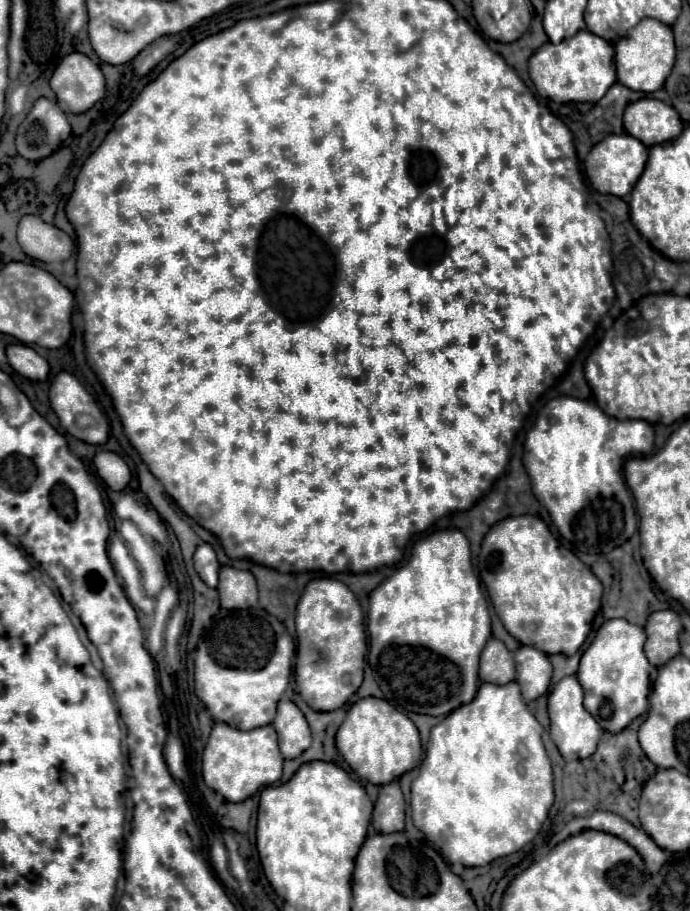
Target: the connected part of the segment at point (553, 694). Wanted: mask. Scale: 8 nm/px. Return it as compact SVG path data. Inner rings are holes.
M564 677L548 695L548 715L550 715L550 737L556 743L560 755L566 761L572 759L586 759L596 751L596 743L598 737L602 733L602 729L598 727L598 723L594 723L594 717L582 707L582 699L584 699L584 691L578 683L576 677Z

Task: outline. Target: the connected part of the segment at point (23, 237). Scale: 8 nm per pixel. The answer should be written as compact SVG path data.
M24 215L18 223L18 243L22 251L44 263L62 263L72 255L74 243L54 223L46 223L36 215Z

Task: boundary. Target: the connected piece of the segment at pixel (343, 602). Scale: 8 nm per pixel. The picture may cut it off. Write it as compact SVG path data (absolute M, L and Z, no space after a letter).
M314 579L296 607L298 653L294 677L298 693L314 711L334 711L348 703L364 679L368 635L364 615L352 591L336 579Z

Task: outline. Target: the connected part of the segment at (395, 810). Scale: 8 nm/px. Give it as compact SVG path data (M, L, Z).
M388 783L382 785L378 801L374 805L374 817L372 825L378 833L394 833L404 831L404 795L400 791L400 785Z

